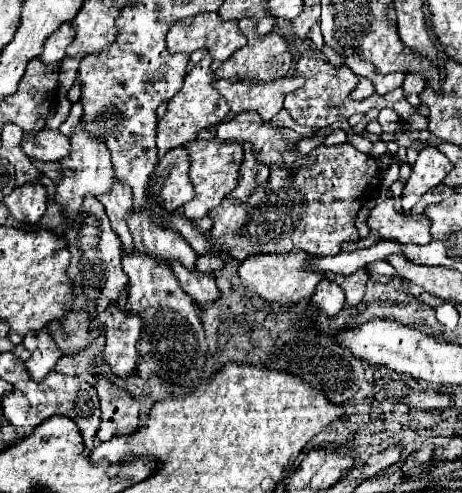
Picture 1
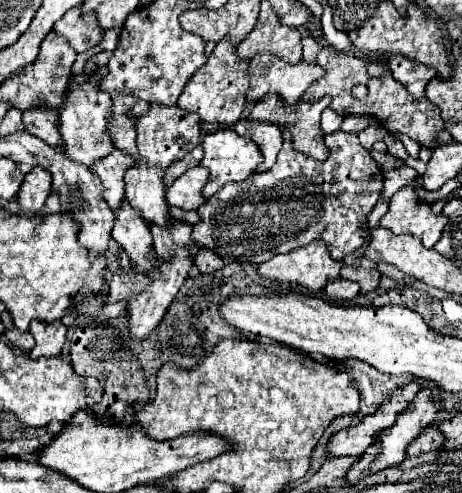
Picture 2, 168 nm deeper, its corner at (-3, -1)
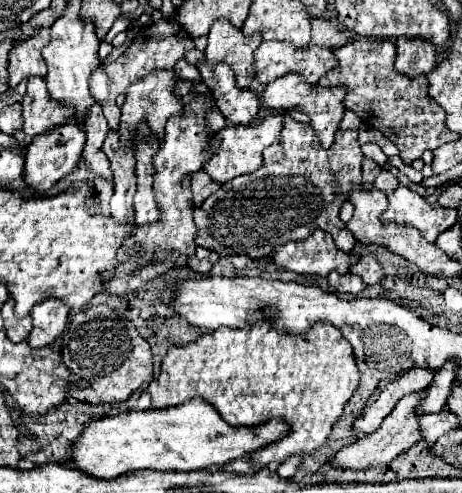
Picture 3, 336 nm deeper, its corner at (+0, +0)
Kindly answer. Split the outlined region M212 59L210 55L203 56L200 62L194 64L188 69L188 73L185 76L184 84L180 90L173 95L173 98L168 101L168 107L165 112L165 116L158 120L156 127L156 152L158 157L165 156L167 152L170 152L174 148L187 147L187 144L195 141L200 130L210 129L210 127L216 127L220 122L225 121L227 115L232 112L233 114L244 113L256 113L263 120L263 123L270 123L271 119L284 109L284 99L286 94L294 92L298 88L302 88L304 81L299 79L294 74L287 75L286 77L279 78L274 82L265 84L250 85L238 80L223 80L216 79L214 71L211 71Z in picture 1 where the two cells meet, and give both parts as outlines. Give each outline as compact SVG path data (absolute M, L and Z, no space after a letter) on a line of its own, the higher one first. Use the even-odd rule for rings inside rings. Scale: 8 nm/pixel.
M210 55L203 56L200 62L188 69L184 84L180 90L168 101L165 116L158 120L156 127L156 152L158 157L165 156L174 148L187 147L187 144L195 141L200 130L216 127L225 121L230 113L226 100L212 87L212 81L216 80L214 71L211 71L212 59Z
M294 74L279 78L274 82L250 85L238 80L216 79L212 87L226 100L230 112L233 114L256 113L263 123L270 123L271 119L284 109L286 94L302 88L304 81Z

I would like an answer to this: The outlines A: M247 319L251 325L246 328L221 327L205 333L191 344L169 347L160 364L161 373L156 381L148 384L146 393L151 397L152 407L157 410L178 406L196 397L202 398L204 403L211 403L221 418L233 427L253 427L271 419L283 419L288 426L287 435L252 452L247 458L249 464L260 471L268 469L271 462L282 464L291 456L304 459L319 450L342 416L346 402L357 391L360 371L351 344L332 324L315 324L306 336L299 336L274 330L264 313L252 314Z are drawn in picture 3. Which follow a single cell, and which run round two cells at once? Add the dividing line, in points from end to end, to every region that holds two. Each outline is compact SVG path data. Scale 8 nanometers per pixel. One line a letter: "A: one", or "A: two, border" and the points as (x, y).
A: one

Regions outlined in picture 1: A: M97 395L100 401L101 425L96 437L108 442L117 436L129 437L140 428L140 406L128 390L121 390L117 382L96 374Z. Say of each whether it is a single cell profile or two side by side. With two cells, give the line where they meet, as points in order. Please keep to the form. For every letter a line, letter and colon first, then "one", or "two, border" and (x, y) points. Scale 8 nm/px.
A: one

